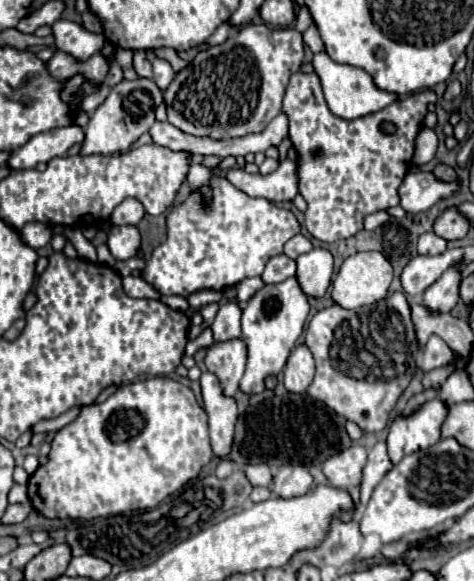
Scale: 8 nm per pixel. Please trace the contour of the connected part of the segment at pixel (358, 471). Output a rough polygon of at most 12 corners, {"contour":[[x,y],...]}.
{"contour":[[358,443],[324,461],[336,489],[360,487],[366,449]]}

